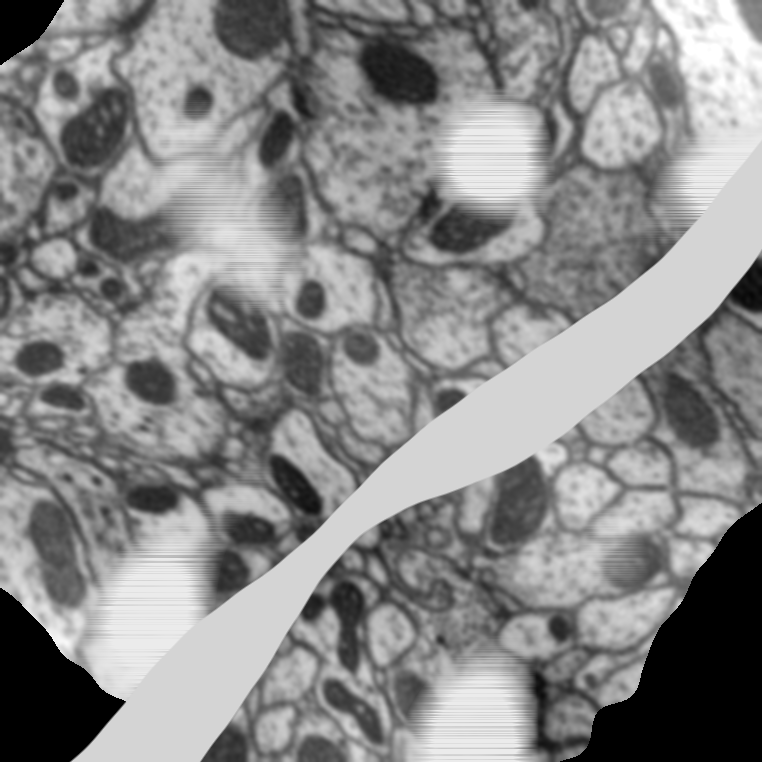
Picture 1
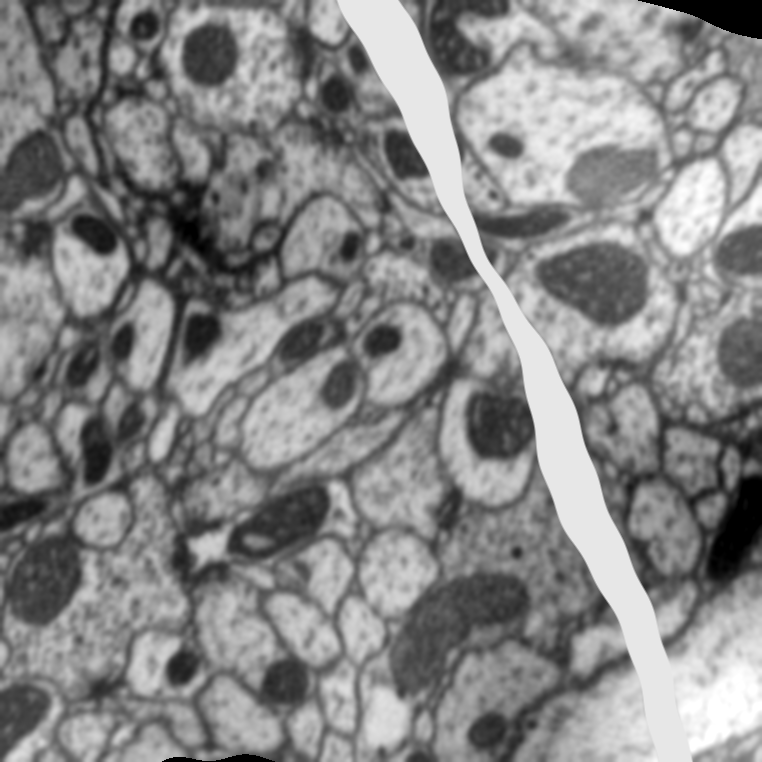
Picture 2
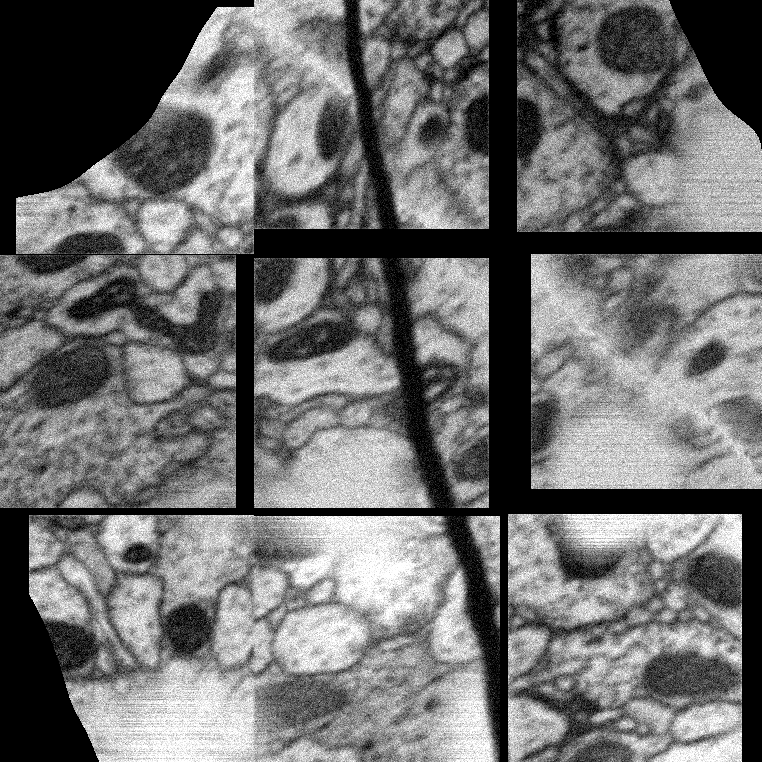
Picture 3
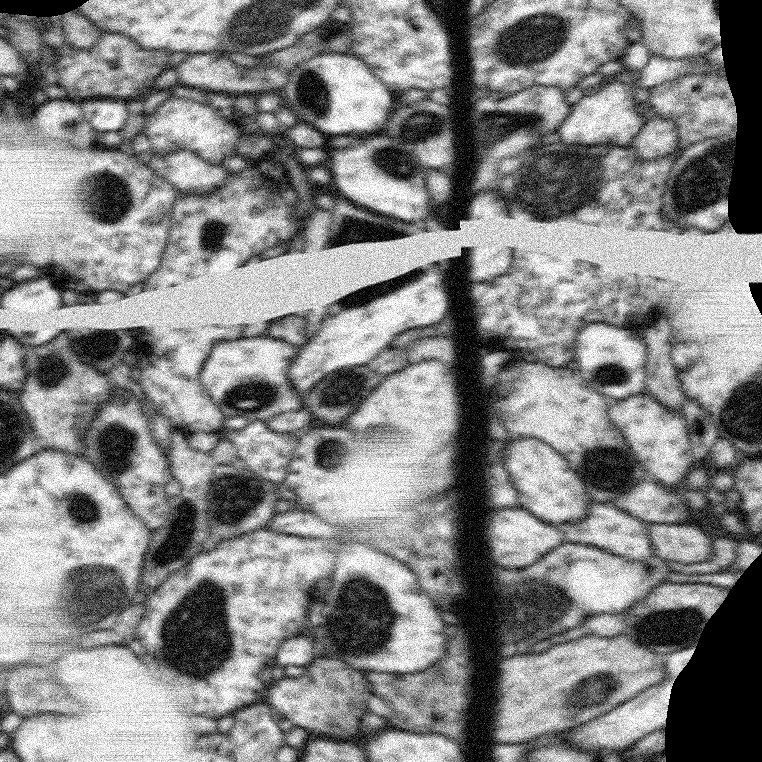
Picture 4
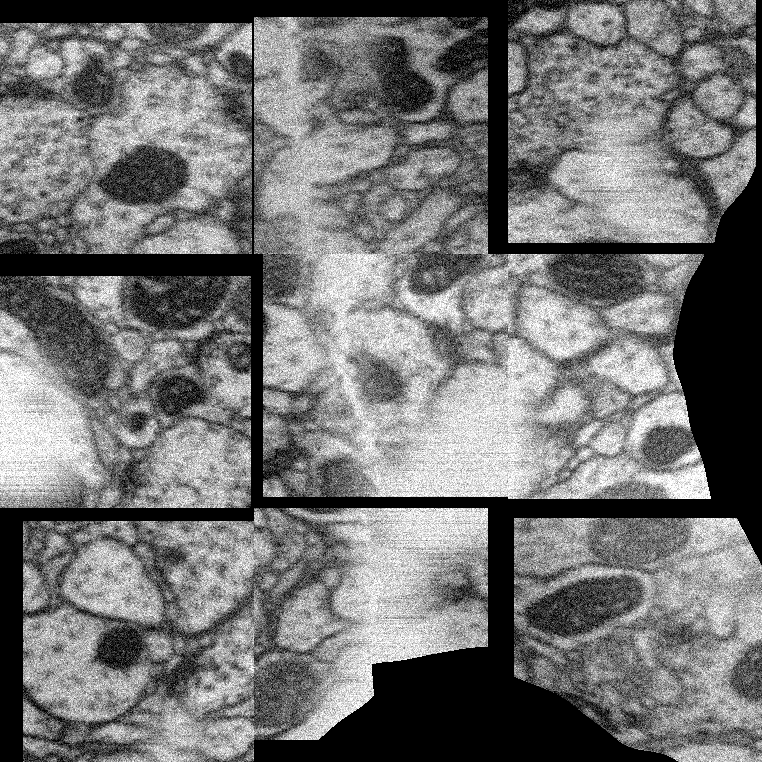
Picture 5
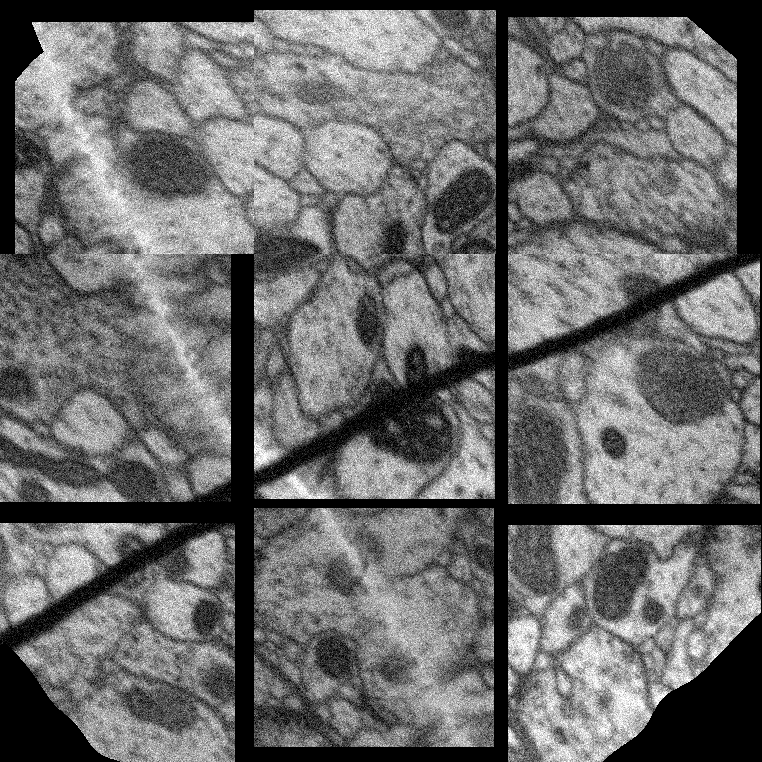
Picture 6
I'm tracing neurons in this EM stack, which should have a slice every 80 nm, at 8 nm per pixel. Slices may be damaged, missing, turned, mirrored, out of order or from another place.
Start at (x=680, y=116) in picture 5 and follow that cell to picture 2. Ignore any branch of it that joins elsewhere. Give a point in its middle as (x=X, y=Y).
(x=84, y=736)

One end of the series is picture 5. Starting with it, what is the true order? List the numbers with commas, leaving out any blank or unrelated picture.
5, 6, 1, 3, 4, 2

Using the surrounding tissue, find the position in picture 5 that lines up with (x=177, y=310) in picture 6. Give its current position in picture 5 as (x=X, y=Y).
(x=444, y=208)

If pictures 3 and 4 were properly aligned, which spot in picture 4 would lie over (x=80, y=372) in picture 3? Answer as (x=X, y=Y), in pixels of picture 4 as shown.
(x=555, y=183)

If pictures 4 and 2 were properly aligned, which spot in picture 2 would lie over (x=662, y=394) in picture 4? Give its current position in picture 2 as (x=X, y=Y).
(x=180, y=716)

